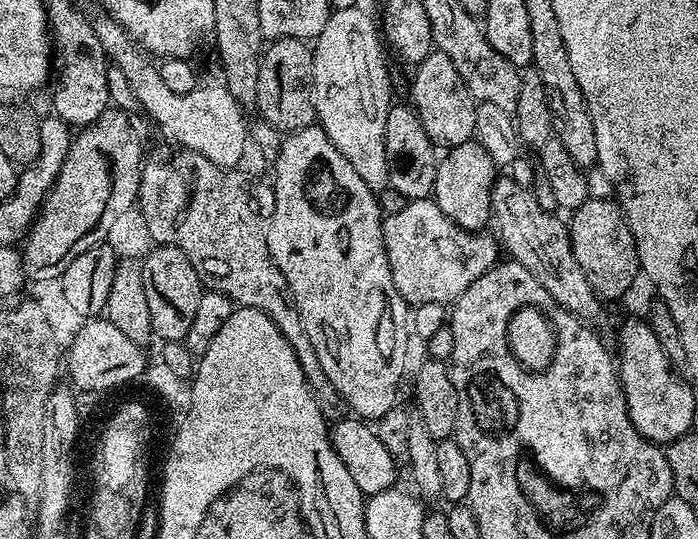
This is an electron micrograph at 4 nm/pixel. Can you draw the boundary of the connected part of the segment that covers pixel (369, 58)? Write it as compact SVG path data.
M363 7L354 8L337 8L329 15L326 26L322 30L322 34L317 36L314 41L314 51L312 61L314 62L314 94L316 95L316 118L319 127L323 128L324 133L330 138L330 142L334 142L334 146L338 146L338 150L342 150L342 158L346 158L346 162L350 162L350 166L354 166L354 170L358 173L358 178L362 178L362 182L366 182L366 186L370 186L373 192L379 194L389 187L388 179L390 178L390 170L388 169L388 159L386 158L386 118L390 114L394 97L392 97L392 80L388 77L388 64L384 61L385 45L382 43L382 32L372 21L372 16L368 12L363 12Z

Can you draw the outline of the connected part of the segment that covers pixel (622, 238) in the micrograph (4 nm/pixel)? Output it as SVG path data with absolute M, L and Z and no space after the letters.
M588 199L571 213L570 231L574 258L578 258L578 266L588 275L588 281L597 296L605 301L616 300L624 296L632 288L636 275L641 275L640 255L636 249L636 239L624 216L624 209L615 199Z

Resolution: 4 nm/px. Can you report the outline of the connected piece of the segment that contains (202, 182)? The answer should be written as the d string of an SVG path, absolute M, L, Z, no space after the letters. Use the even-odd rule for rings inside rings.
M176 150L173 156L160 156L157 160L149 159L140 176L140 194L138 205L144 215L146 226L153 241L160 246L175 246L190 258L192 270L196 272L211 291L226 294L239 307L261 308L267 316L286 332L300 332L304 325L300 312L292 303L288 283L278 270L274 258L268 249L268 230L266 225L271 221L272 211L276 205L276 193L271 187L259 184L256 180L247 180L244 176L235 176L232 170L214 166L202 154L187 150ZM180 180L192 180L192 197L188 205L180 212Z

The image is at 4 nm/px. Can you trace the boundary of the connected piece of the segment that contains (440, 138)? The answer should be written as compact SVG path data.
M434 50L421 64L415 65L412 76L412 97L410 103L415 108L426 134L437 149L447 150L462 146L462 142L473 139L476 134L477 99L462 82L458 66L450 62L450 54Z

